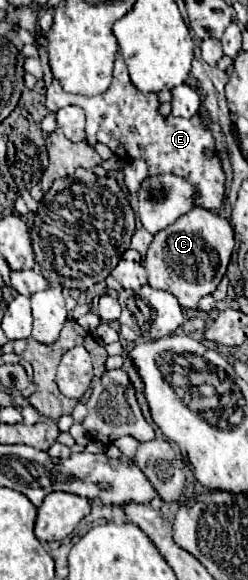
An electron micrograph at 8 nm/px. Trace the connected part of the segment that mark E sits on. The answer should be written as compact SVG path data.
M119 54L115 58L113 82L103 94L93 96L93 98L67 94L63 92L61 84L53 80L51 86L47 88L45 98L47 98L45 106L51 112L57 112L59 108L67 104L75 104L85 110L89 146L95 146L97 142L101 142L101 144L107 144L111 152L119 158L141 158L149 166L149 176L161 176L167 172L181 176L197 190L197 198L193 198L197 206L203 206L211 212L221 208L223 198L225 198L227 176L221 168L211 130L201 122L199 114L195 114L193 118L177 118L173 114L161 116L157 94L143 94L133 86L127 74L127 66Z

